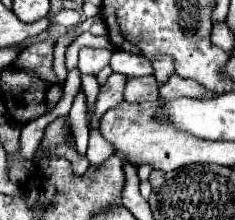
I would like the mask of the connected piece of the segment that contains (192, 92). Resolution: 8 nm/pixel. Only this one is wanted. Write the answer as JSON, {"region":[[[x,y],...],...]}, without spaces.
{"region":[[[172,74],[172,78],[160,88],[160,96],[170,100],[170,98],[214,98],[216,94],[212,90],[202,90],[198,82],[190,82],[186,78]]]}

